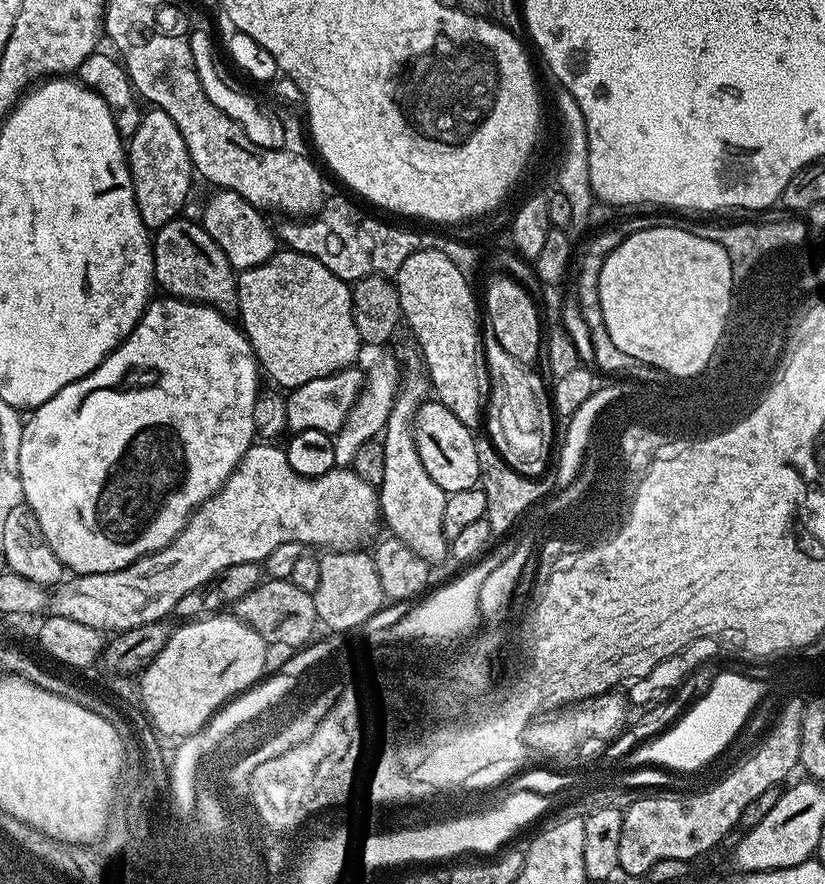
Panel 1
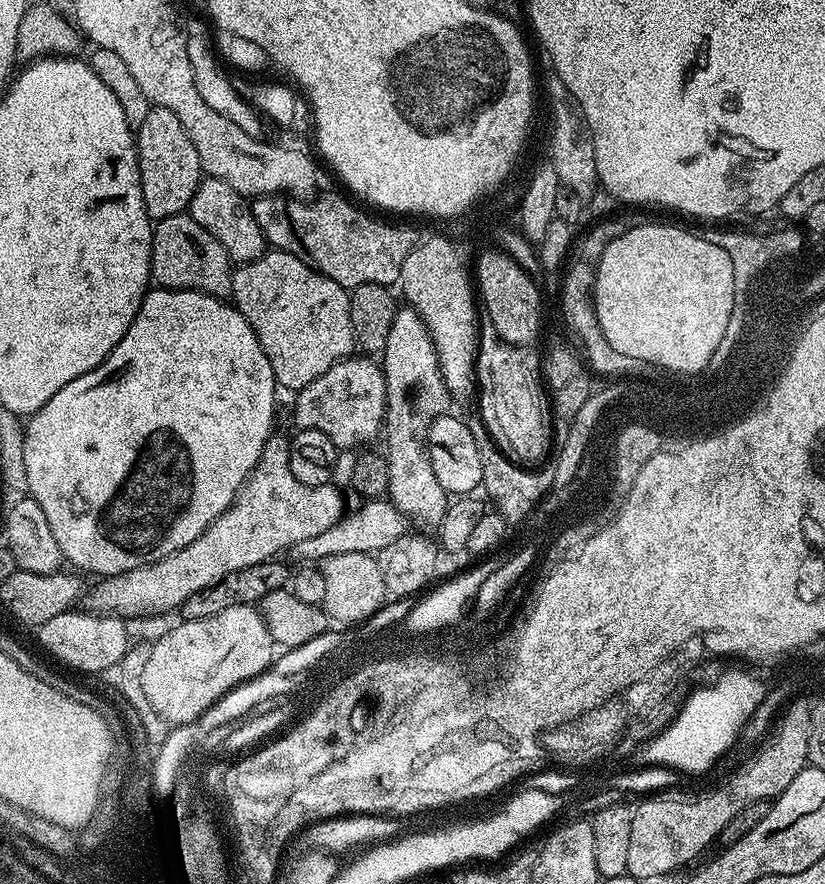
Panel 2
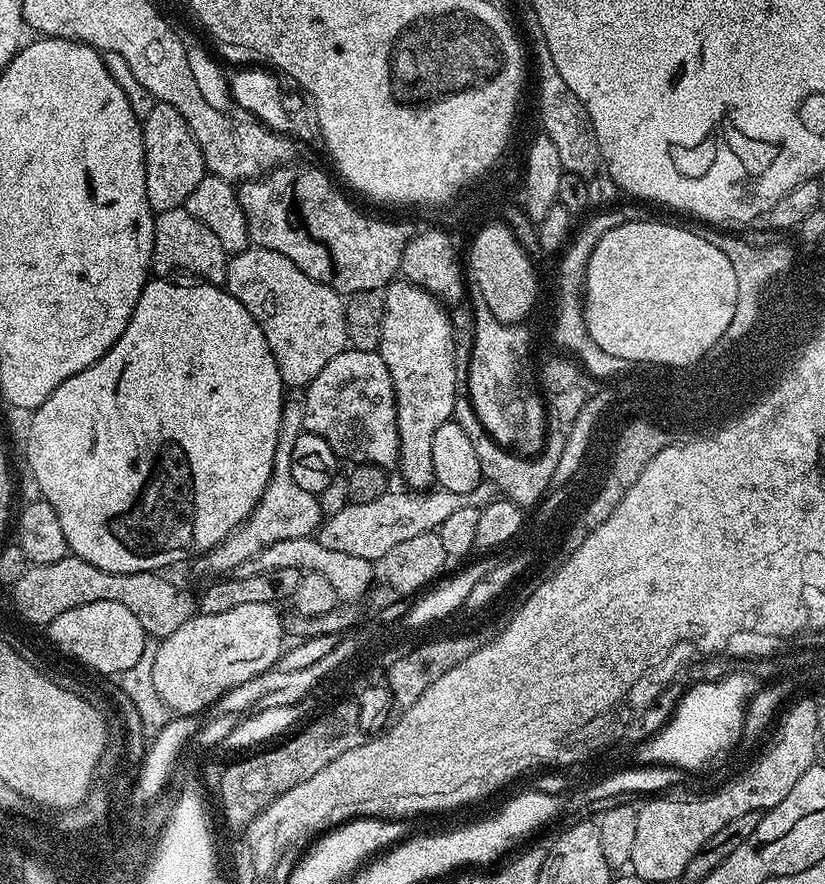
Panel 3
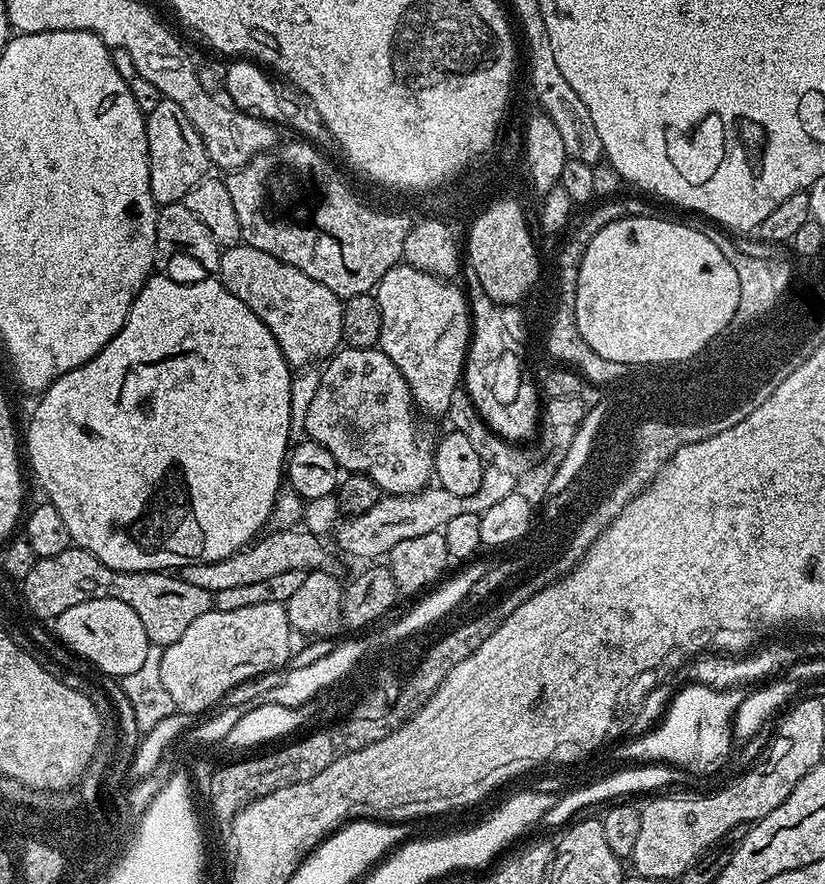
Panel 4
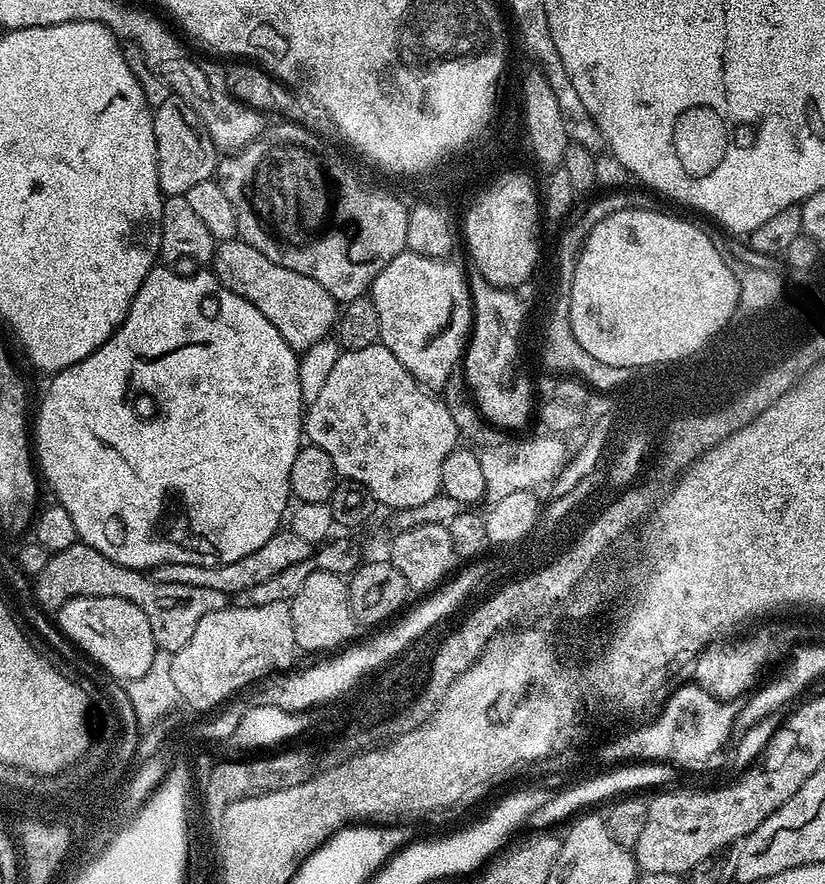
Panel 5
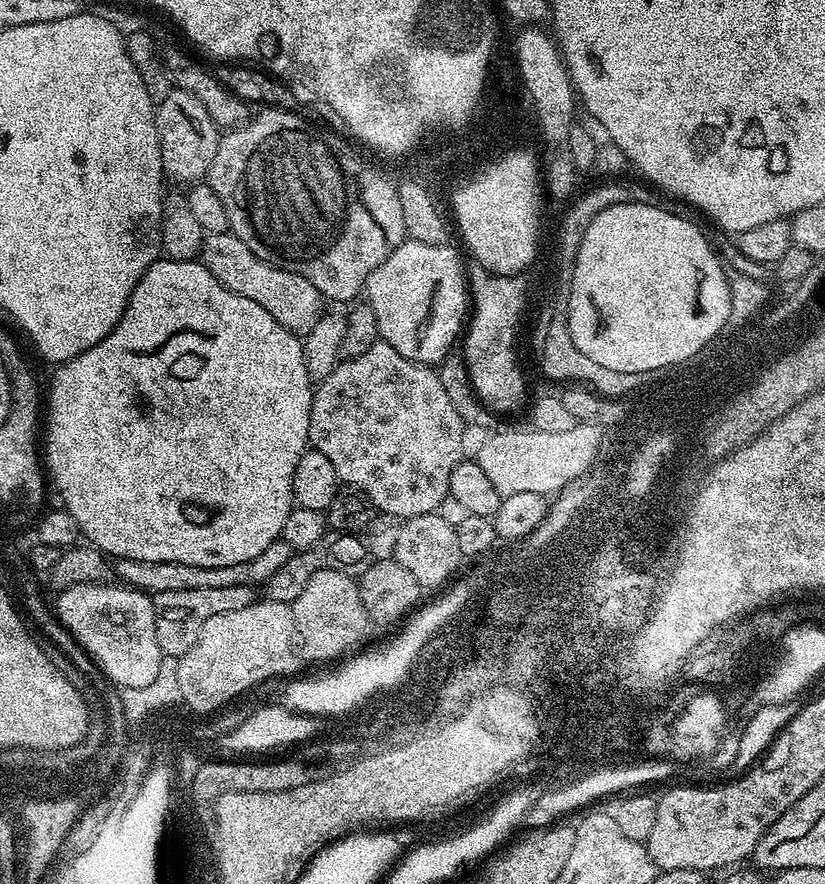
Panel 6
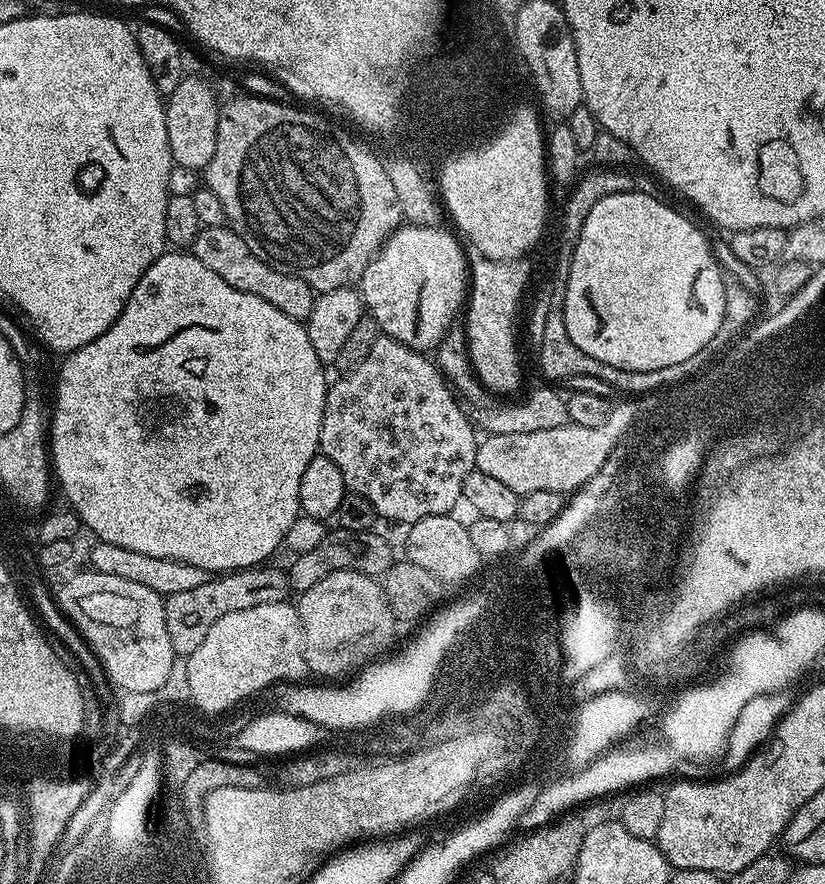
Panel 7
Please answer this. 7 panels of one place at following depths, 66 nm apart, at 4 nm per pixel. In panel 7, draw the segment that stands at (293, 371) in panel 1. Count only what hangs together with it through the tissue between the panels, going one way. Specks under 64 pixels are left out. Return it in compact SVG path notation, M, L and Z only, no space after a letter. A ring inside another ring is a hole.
M201 227L200 233L190 245L190 252L198 258L198 262L202 262L202 266L214 270L214 274L218 274L222 282L230 282L234 290L246 290L246 294L258 294L262 302L270 302L270 306L278 306L282 314L290 314L290 318L301 322L307 321L314 299L312 287L301 276L283 272L262 262L262 258L258 258L258 254L254 254L254 250L250 250L246 242L242 242L242 238L233 228Z

